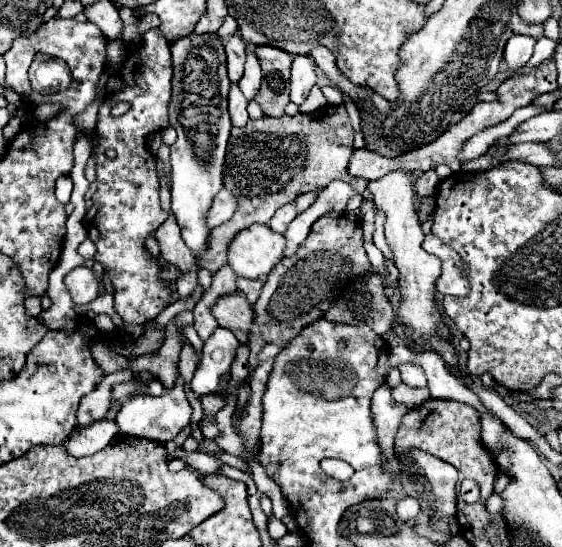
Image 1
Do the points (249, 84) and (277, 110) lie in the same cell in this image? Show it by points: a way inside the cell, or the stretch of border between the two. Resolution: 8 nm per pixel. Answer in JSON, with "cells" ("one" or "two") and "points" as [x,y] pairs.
{"cells":"two","points":[[255,99],[255,96],[259,93],[261,80],[263,79],[260,60],[257,56],[257,53],[255,52],[256,47]]}

